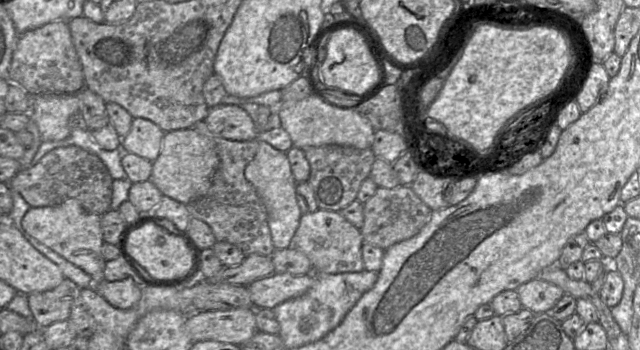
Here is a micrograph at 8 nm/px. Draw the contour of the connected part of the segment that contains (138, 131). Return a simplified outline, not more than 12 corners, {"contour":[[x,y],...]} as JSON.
{"contour":[[133,118],[121,152],[154,162],[165,132],[145,118]]}

